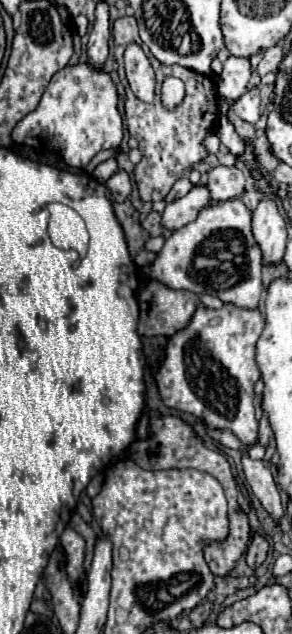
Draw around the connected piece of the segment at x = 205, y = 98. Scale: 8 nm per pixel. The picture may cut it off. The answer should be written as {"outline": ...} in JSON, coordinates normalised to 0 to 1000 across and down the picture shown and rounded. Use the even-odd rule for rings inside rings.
{"outline":[[[418,25],[384,38],[384,57],[390,57],[390,91],[404,98],[404,85],[425,85],[425,76],[445,66],[466,66],[486,73],[486,79],[500,82],[500,88],[521,98],[521,107],[534,114],[534,155],[521,164],[493,164],[486,158],[473,158],[445,142],[432,142],[432,164],[425,164],[425,180],[432,180],[432,196],[438,196],[438,208],[445,215],[459,215],[479,224],[479,240],[486,240],[486,252],[466,259],[459,265],[459,281],[466,281],[466,293],[479,303],[486,319],[548,319],[568,312],[568,306],[582,303],[589,290],[623,281],[664,259],[678,259],[685,252],[699,252],[712,246],[712,237],[699,230],[699,218],[719,215],[733,208],[733,199],[747,192],[747,145],[740,145],[740,132],[712,123],[692,120],[664,110],[644,110],[630,104],[568,104],[548,101],[507,79],[507,73],[479,63],[473,57],[473,35],[459,25]],[[562,120],[610,120],[616,126],[630,126],[637,132],[637,151],[630,161],[575,177],[555,170],[548,161],[548,136]]]}

